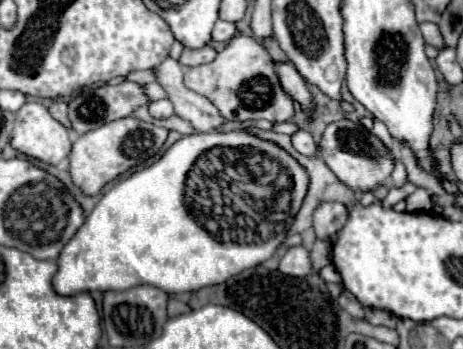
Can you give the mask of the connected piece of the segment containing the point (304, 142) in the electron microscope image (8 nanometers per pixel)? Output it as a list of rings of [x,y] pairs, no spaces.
[[[298,130],[298,132],[292,134],[292,146],[294,146],[298,152],[306,154],[306,156],[312,156],[312,154],[318,152],[318,146],[314,144],[312,136],[310,136],[306,130]]]

